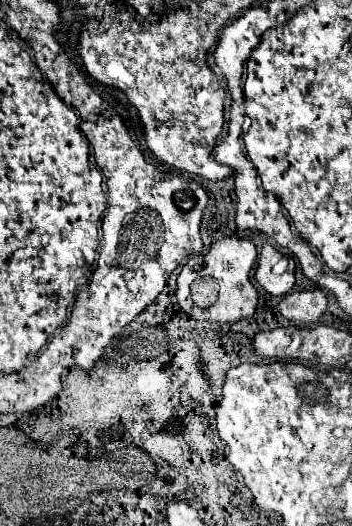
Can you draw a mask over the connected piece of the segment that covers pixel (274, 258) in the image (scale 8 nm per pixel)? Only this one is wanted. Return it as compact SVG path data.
M264 244L255 270L255 280L271 296L285 296L295 285L295 259L281 254L271 244Z

